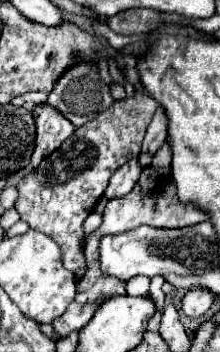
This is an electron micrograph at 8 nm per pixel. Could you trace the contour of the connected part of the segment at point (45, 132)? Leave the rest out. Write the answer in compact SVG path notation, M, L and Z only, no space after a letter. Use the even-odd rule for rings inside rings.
M51 105L35 107L33 113L35 113L35 125L37 125L37 139L35 139L35 151L31 157L31 167L37 169L47 155L59 149L61 143L73 135L75 125L67 121L57 109L51 109Z

